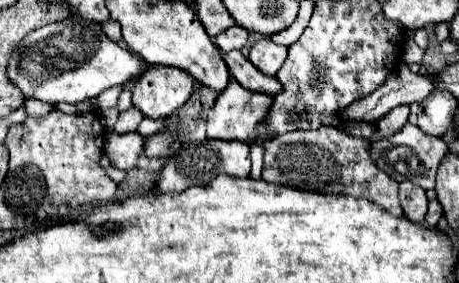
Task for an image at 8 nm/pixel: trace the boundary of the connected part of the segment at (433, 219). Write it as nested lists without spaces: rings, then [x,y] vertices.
[[[434,199],[434,201],[430,201],[430,203],[428,203],[428,213],[426,213],[426,219],[424,219],[424,221],[426,221],[426,225],[428,225],[428,227],[432,227],[432,229],[434,229],[434,227],[438,225],[440,217],[442,217],[442,207],[440,207],[440,205],[438,205],[438,201]]]

